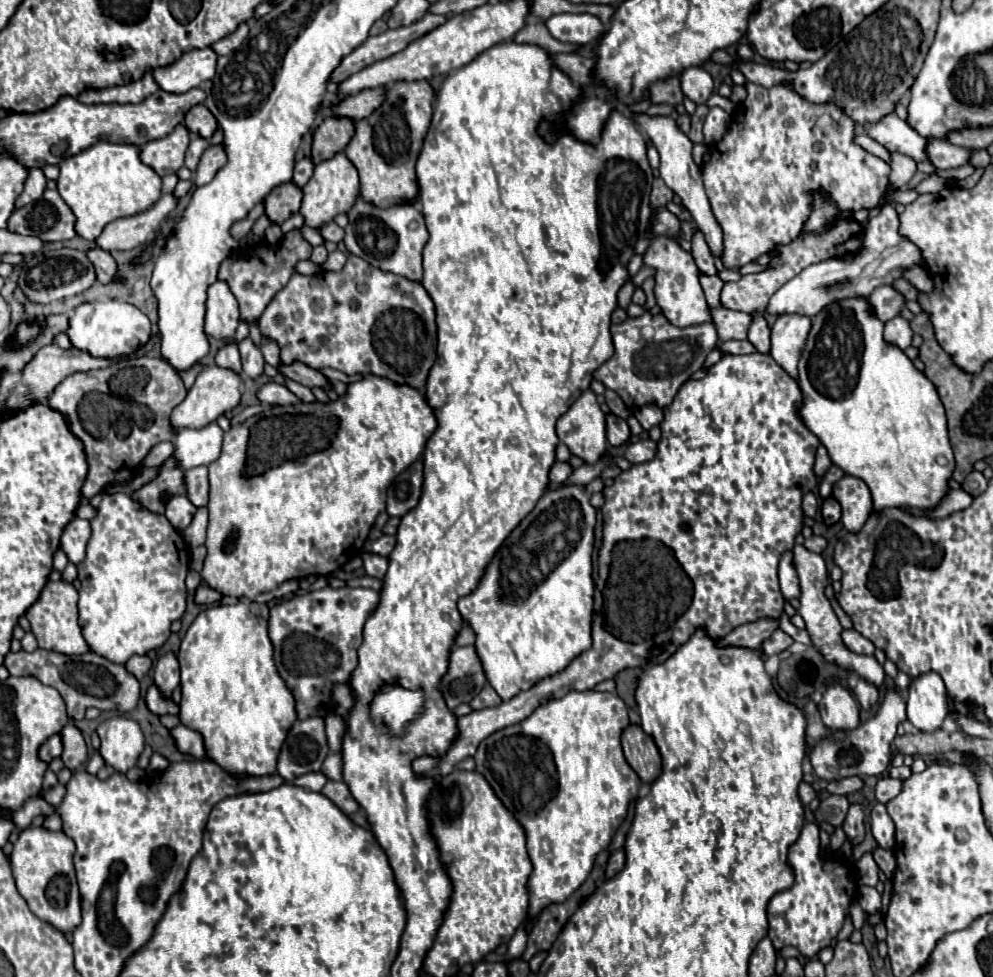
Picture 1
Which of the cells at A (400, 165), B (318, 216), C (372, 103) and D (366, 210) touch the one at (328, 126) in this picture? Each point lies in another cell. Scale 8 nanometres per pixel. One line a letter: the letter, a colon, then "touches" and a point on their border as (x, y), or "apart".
A: touches (352, 136)
B: touches (329, 158)
C: touches (343, 116)
D: apart

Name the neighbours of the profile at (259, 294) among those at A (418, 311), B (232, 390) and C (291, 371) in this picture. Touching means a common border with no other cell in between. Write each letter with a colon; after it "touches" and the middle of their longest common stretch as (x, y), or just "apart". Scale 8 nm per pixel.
A: touches (274, 295)
B: apart
C: apart

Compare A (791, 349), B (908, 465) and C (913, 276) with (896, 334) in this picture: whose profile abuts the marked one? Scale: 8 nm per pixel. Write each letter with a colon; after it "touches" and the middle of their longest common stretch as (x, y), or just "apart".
A: apart
B: touches (889, 342)
C: apart

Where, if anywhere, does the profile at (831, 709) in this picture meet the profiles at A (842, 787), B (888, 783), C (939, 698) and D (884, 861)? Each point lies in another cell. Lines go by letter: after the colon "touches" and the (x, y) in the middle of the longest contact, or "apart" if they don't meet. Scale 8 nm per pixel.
A: apart
B: apart
C: apart
D: apart

